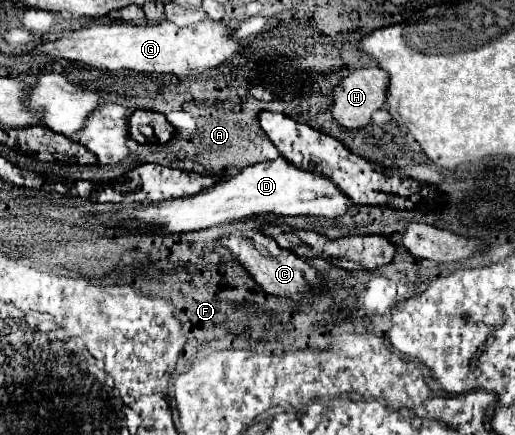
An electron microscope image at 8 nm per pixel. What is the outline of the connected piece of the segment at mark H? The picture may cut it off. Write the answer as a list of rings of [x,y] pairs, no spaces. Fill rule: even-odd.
[[[377,65],[357,69],[333,91],[333,117],[347,129],[361,129],[371,121],[373,111],[385,105],[389,73]]]

